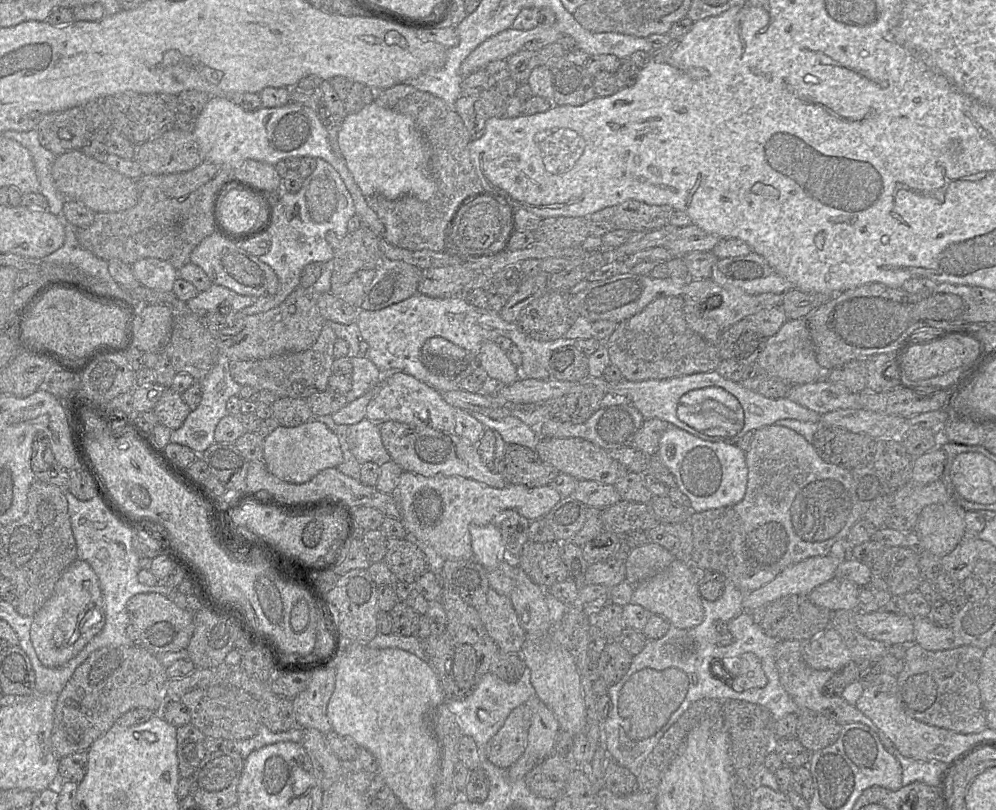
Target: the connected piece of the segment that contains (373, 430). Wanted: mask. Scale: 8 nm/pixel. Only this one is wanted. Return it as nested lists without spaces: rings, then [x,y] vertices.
[[[365,417],[355,424],[345,426],[349,426],[348,447],[360,464],[373,462],[381,466],[392,460],[382,443],[377,423]]]

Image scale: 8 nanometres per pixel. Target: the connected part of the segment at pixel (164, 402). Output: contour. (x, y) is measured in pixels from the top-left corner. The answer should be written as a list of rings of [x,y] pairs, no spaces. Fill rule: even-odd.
[[[166,388],[156,403],[153,412],[159,423],[172,431],[180,428],[191,409],[182,398],[182,394],[172,388]]]

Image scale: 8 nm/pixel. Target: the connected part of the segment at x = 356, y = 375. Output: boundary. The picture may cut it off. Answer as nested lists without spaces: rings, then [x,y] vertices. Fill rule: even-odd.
[[[366,356],[350,358],[352,387],[345,395],[346,404],[377,388],[382,382],[382,371]]]

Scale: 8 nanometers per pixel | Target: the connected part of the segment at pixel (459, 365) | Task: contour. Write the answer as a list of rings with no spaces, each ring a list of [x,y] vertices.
[[[438,336],[426,340],[420,360],[431,373],[455,383],[460,383],[479,366],[477,353]]]

